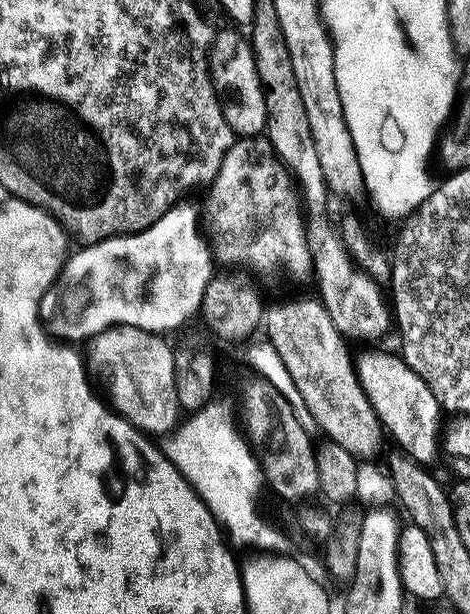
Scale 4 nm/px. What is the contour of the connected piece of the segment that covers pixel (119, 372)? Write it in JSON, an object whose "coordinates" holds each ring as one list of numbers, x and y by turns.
{"coordinates":[[117,324,100,332,98,338,93,340,94,345,90,349,88,365,91,370,107,371,110,373,112,387,116,391,118,402,124,402,128,397,129,381,134,384,136,397,148,397,148,405,145,410,140,409,138,415,141,420,137,428,148,435,163,435,171,432,178,423,180,406,177,393,172,393,170,387,175,383,175,371,177,362,174,361,174,353,171,347,163,340,163,336,142,329,137,326,122,326]]}

